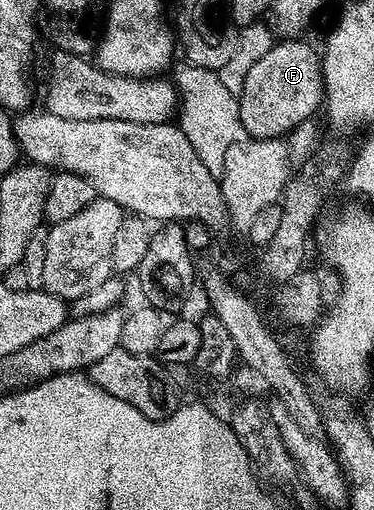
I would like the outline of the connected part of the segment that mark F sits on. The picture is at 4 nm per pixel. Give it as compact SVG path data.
M304 38L286 39L274 42L270 51L264 53L255 65L251 66L243 81L243 89L237 96L239 117L250 139L281 139L288 136L300 122L307 121L317 115L323 107L325 79L321 75L321 55Z

